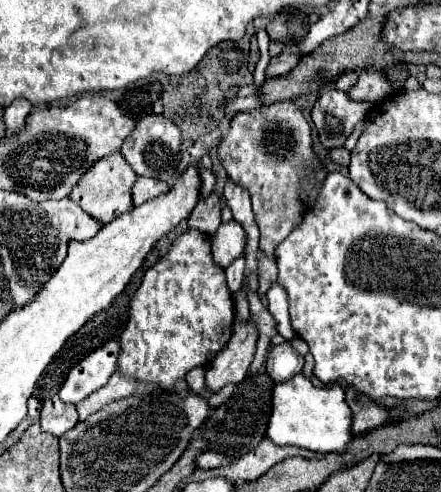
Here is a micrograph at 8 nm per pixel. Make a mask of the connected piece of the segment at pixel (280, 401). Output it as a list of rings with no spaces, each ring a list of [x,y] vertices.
[[[302,373],[284,383],[276,383],[272,395],[272,415],[268,437],[274,445],[296,445],[314,453],[344,453],[352,441],[352,417],[344,389],[336,383],[332,389],[314,387]]]

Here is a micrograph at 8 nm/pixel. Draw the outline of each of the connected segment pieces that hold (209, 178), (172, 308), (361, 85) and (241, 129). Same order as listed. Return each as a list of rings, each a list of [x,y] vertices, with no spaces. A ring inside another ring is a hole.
[[[200,167],[200,177],[202,177],[200,193],[202,193],[202,197],[208,197],[208,195],[212,193],[212,189],[214,189],[214,181],[216,181],[216,177],[214,177],[212,171],[206,171],[206,169],[202,169],[202,167]]]
[[[188,229],[186,233],[178,235],[170,243],[168,253],[146,271],[142,285],[130,301],[128,323],[120,337],[118,371],[126,377],[132,377],[134,381],[152,383],[158,391],[172,391],[174,383],[184,379],[190,369],[208,367],[214,361],[216,353],[224,349],[232,337],[234,317],[234,297],[228,293],[224,271],[212,259],[208,235],[198,229]]]
[[[362,69],[356,85],[348,91],[348,95],[356,101],[380,103],[392,93],[390,79],[378,69]]]
[[[278,101],[254,111],[236,113],[230,131],[218,145],[218,155],[228,177],[248,189],[252,211],[260,229],[260,249],[276,255],[276,249],[310,211],[300,197],[304,177],[314,177],[324,169],[322,159],[312,149],[312,131],[302,111],[292,101]]]

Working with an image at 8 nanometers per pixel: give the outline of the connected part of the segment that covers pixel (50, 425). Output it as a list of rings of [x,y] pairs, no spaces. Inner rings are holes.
[[[50,397],[42,405],[42,415],[40,415],[40,425],[46,433],[50,435],[64,435],[78,423],[78,413],[74,405],[62,403],[58,397]]]

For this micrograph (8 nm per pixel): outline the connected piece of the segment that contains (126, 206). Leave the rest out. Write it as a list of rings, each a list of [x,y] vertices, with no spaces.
[[[116,151],[108,157],[102,157],[100,161],[96,161],[92,165],[92,169],[88,169],[80,181],[74,185],[70,199],[76,201],[86,213],[90,213],[94,219],[108,223],[112,219],[116,219],[118,215],[126,213],[132,209],[132,185],[136,181],[136,173],[132,173],[132,167],[124,161],[122,153]]]

